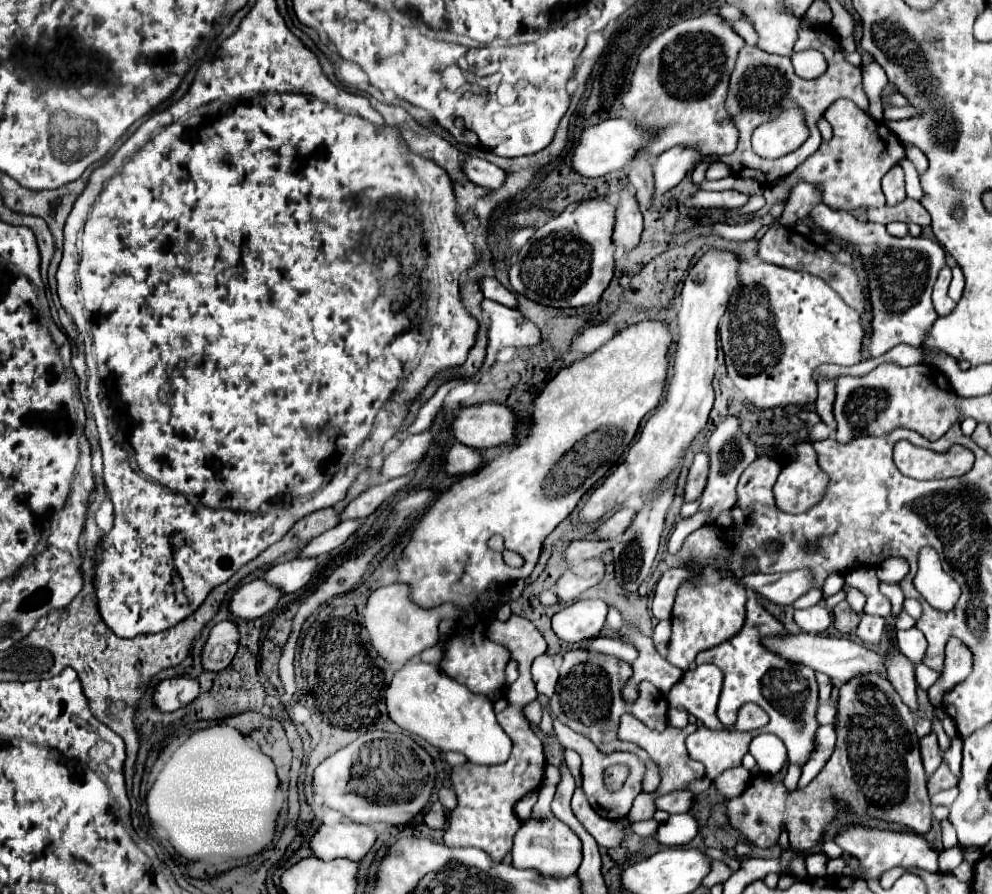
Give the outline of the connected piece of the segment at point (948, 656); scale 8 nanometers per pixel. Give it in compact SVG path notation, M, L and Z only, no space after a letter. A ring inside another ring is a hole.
M951 637L945 649L945 667L937 683L929 687L929 699L935 707L943 703L943 695L955 685L961 683L969 673L971 673L971 663L973 655L967 645L963 645L959 639Z

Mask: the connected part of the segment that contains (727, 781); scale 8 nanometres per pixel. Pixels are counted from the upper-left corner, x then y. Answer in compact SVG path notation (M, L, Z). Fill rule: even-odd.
M735 767L731 771L725 771L721 777L717 777L713 783L717 787L717 791L727 797L727 799L733 799L733 797L739 797L747 783L749 783L749 771L745 767Z

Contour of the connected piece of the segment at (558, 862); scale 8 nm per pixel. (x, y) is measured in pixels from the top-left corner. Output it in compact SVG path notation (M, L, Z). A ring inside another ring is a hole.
M539 795L533 813L527 817L527 821L521 821L513 845L513 863L517 869L537 869L543 875L567 877L575 873L581 865L581 839L573 833L569 825L553 815L551 801L553 795Z

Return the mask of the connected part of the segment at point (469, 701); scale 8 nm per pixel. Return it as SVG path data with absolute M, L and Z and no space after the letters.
M423 661L403 665L387 689L387 711L405 731L423 737L441 751L463 753L471 763L497 765L511 753L511 739L495 719L493 701L487 695L469 691L437 665Z

